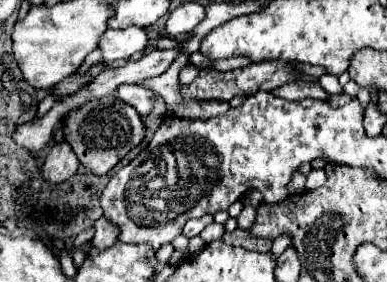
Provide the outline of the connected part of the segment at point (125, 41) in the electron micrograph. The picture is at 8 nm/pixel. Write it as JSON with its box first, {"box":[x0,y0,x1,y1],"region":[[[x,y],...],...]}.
{"box":[99,26,147,60],"region":[[[129,26],[125,30],[107,28],[99,40],[99,48],[105,60],[127,60],[137,56],[147,46],[147,32],[139,26]]]}

